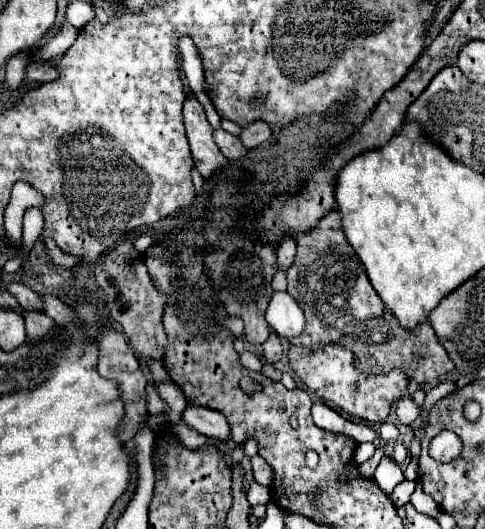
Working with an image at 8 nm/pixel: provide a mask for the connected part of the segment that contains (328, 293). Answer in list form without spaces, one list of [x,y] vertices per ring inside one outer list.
[[[338,211],[328,213],[310,233],[298,237],[296,259],[286,275],[288,293],[306,315],[306,331],[292,339],[292,345],[310,349],[340,343],[354,353],[358,371],[380,375],[390,369],[404,369],[404,375],[418,381],[422,387],[454,371],[454,363],[440,345],[430,323],[422,323],[422,327],[418,325],[416,331],[406,331],[400,329],[390,311],[384,311],[386,305],[374,287],[368,285],[366,271],[360,269],[360,261],[354,261]]]

